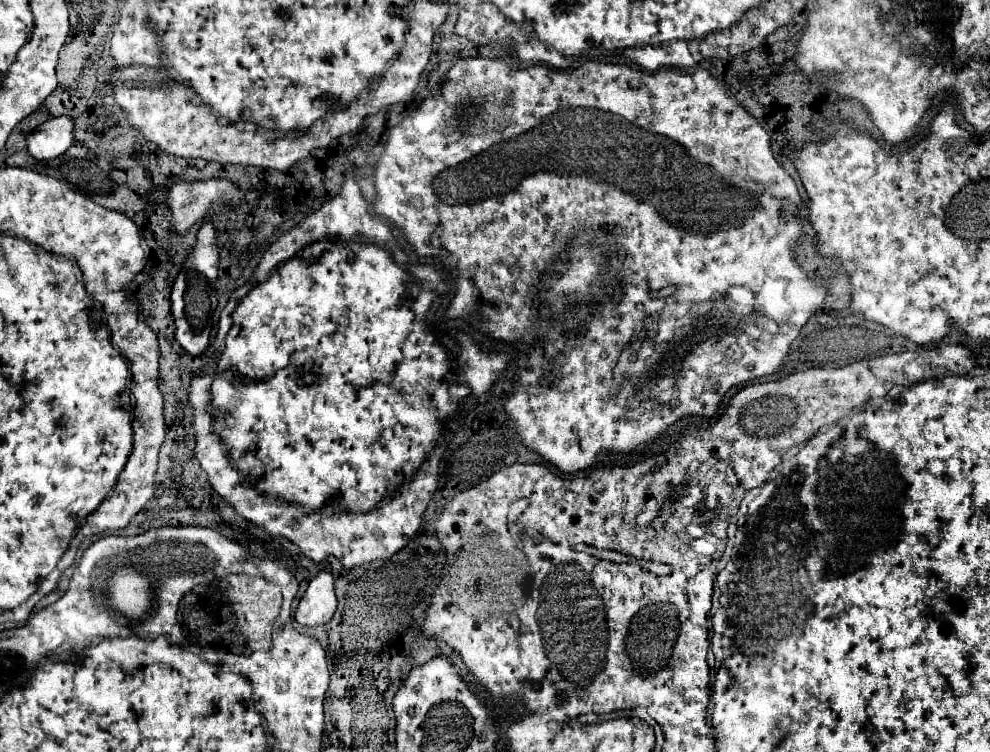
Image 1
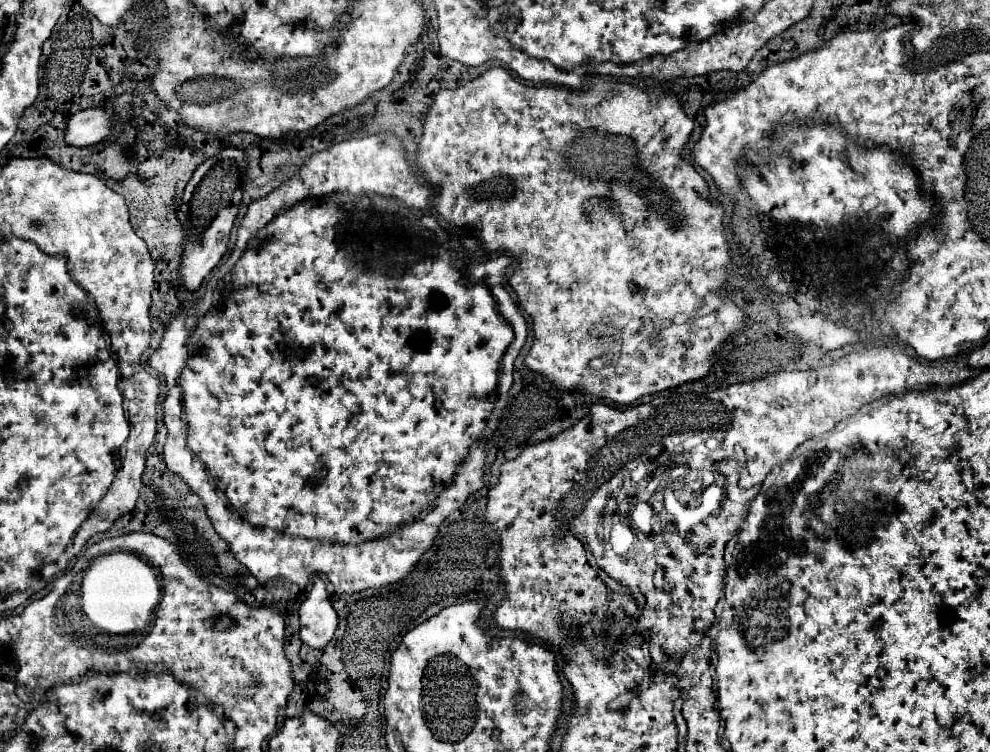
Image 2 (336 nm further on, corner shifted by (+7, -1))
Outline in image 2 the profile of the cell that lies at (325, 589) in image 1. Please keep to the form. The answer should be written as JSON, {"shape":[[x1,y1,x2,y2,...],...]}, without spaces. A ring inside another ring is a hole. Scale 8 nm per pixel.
{"shape":[[315,577,311,593,301,605,299,617,301,617,299,637,305,645,313,649,323,649,333,639,333,633,337,631,337,613,331,605,325,583,319,577]]}

